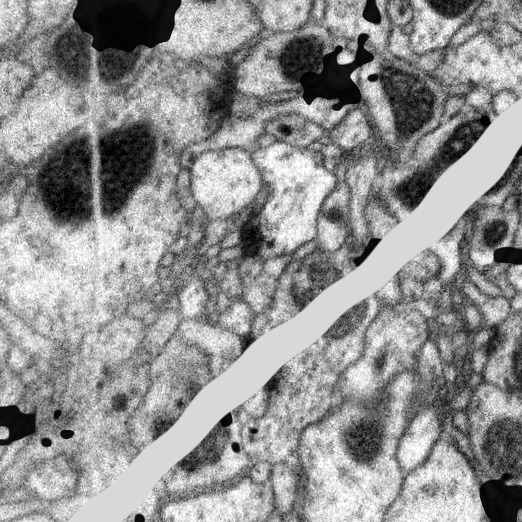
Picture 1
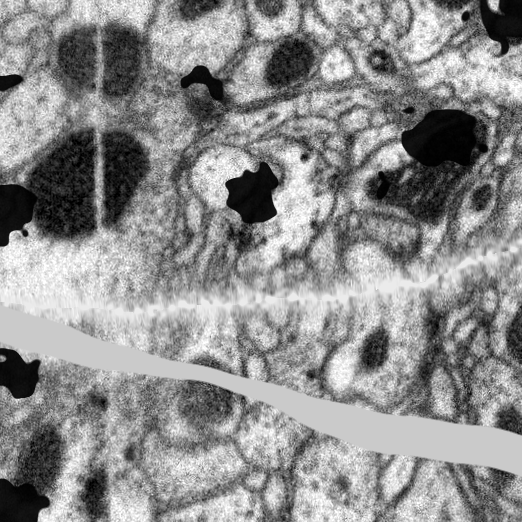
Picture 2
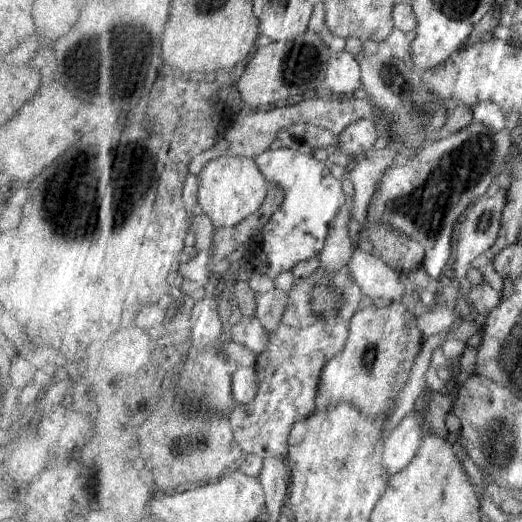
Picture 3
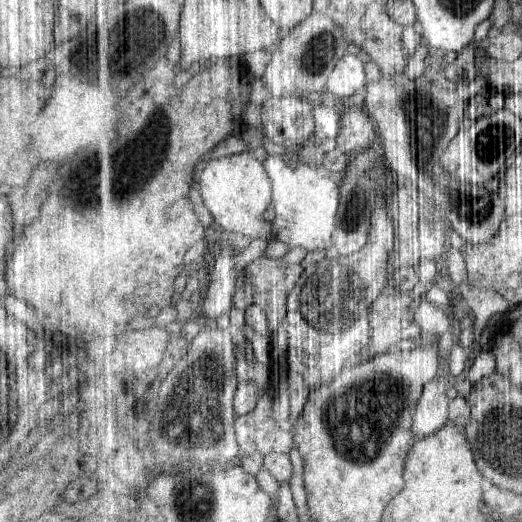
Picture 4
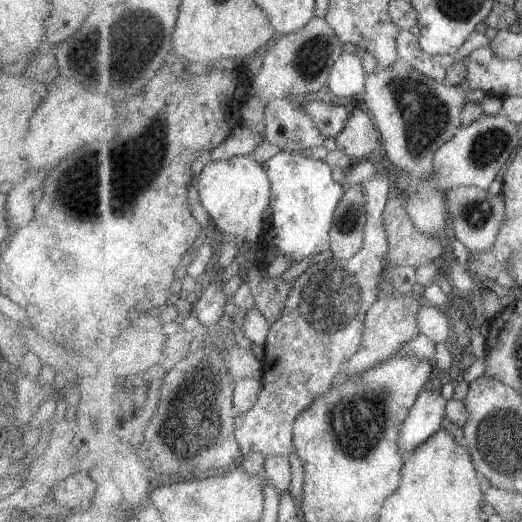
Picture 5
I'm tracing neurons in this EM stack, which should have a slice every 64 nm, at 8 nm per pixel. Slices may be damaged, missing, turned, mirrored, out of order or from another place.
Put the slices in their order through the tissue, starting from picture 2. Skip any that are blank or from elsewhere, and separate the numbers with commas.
2, 3, 1, 5, 4

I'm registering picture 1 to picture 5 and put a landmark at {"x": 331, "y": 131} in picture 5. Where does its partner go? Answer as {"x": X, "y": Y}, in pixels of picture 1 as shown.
{"x": 325, "y": 125}

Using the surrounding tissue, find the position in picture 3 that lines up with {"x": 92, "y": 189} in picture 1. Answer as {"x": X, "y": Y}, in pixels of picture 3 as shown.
{"x": 101, "y": 198}

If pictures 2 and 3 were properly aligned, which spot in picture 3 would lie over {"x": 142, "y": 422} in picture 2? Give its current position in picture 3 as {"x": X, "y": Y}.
{"x": 136, "y": 412}

